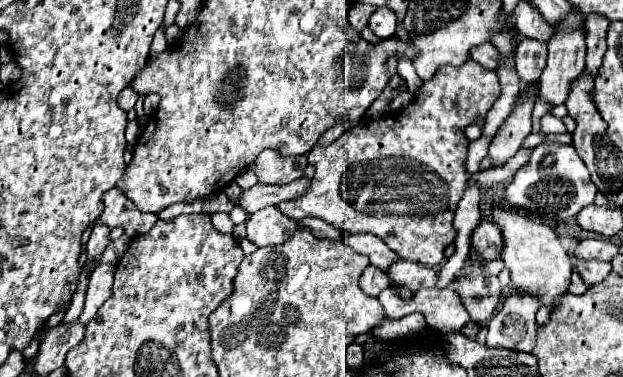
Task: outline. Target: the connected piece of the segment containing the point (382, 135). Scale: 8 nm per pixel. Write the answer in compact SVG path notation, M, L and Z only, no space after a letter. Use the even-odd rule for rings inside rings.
M472 59L462 67L442 67L416 91L408 109L388 111L390 115L382 115L374 123L356 125L330 145L314 145L308 153L308 163L316 167L310 191L302 199L278 203L278 209L294 221L320 217L342 231L372 233L402 259L428 267L440 265L444 249L454 241L454 211L466 183L474 179L480 191L508 183L530 157L530 153L518 153L512 161L476 175L466 171L464 129L474 119L486 117L500 91L496 71L488 71Z

